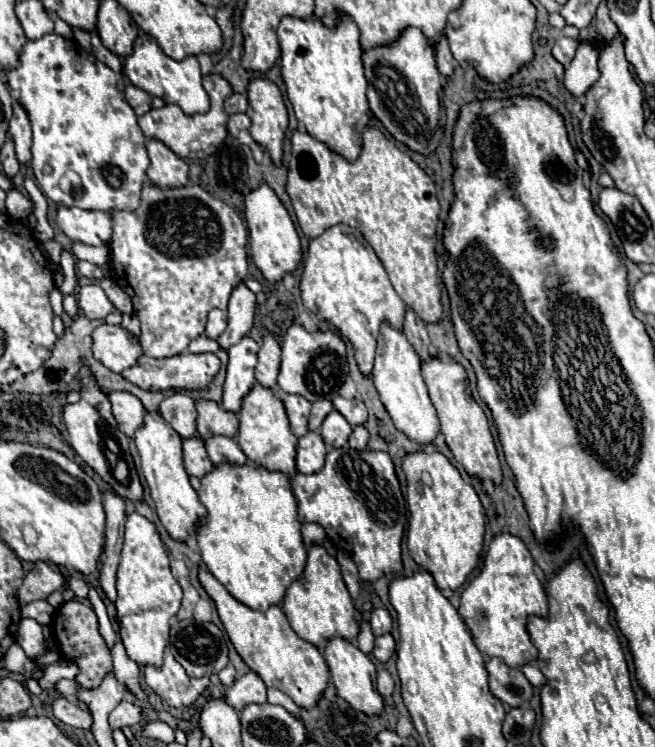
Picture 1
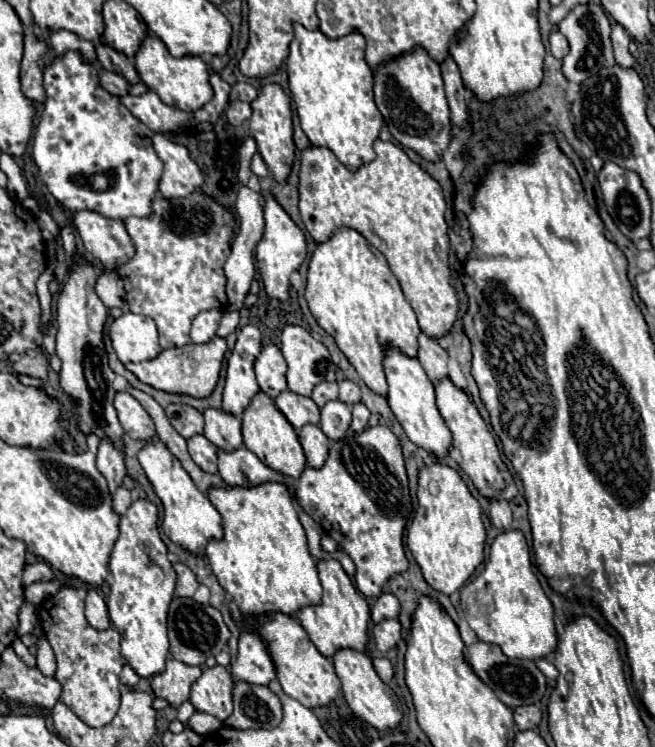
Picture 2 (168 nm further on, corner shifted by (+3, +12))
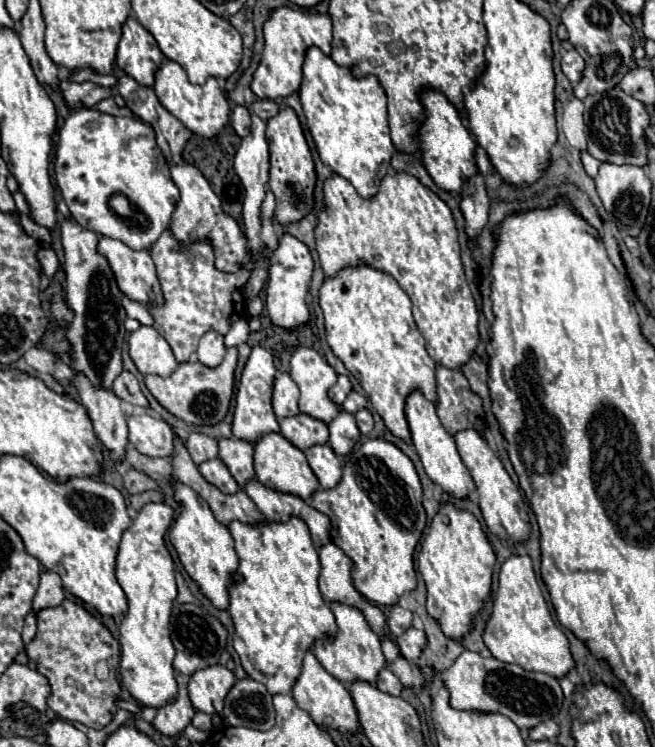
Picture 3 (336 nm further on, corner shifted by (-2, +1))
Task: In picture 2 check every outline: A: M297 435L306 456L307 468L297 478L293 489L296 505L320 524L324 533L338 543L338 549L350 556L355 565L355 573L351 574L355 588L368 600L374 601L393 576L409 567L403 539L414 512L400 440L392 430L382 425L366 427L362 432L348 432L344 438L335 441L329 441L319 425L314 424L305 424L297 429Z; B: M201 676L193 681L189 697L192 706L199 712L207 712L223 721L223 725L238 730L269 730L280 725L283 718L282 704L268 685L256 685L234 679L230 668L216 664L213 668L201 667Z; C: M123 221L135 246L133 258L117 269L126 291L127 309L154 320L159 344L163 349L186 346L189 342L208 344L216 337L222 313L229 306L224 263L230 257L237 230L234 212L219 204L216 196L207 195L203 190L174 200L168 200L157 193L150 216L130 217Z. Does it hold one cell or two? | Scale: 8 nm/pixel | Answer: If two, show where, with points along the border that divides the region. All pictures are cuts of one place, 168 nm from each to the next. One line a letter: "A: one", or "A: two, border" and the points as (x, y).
A: two, border (331, 441), (328, 444), (328, 455), (323, 464), (319, 468), (307, 466)
B: two, border (235, 679), (230, 692), (232, 711), (223, 721)
C: two, border (222, 311), (220, 309), (200, 311), (191, 321), (190, 341)

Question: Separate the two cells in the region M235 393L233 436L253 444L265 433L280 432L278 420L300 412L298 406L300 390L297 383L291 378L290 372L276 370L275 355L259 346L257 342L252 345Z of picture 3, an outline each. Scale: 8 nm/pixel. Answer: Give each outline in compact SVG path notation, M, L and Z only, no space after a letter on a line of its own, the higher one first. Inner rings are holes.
M257 342L253 343L235 392L232 430L237 439L255 444L265 433L280 432L278 418L272 408L272 389L276 372L275 355Z
M277 371L272 389L272 408L278 420L297 415L300 412L299 396L299 387L291 378L290 372Z

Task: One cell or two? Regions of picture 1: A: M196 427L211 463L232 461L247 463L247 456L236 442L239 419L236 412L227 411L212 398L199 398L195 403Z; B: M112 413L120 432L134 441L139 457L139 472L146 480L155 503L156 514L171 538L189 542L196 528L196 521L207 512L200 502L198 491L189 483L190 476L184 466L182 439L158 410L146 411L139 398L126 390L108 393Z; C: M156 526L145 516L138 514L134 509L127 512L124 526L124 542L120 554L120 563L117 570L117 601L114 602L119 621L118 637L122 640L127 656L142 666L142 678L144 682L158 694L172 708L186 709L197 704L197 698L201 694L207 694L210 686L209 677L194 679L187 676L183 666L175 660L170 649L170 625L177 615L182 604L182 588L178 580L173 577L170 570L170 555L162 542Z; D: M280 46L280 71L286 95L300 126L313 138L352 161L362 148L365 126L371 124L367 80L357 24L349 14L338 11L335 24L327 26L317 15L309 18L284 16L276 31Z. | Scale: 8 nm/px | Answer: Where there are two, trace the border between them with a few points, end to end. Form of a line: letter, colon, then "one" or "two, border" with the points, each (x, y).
A: two, border (234, 438), (229, 435), (210, 432), (202, 439)
B: two, border (146, 411), (143, 421), (135, 430), (132, 439)
C: two, border (168, 643), (164, 647), (163, 658), (159, 665), (147, 663), (142, 667)
D: one

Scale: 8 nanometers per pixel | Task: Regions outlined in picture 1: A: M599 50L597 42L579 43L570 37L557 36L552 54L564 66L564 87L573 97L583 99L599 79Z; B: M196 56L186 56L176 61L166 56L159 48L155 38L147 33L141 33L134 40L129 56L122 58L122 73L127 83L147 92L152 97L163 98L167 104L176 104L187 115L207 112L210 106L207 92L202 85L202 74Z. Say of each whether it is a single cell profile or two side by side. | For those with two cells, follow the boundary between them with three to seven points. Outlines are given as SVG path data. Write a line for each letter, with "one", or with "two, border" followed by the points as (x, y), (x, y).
A: two, border (580, 43), (573, 56), (565, 69)
B: one

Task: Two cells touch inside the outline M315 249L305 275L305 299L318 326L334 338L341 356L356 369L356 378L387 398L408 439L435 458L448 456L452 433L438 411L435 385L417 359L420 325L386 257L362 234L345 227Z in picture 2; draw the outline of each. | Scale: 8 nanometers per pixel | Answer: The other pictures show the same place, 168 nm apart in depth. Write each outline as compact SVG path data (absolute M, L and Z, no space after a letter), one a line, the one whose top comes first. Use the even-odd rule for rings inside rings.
M340 228L327 242L317 244L315 249L309 260L308 273L305 275L305 299L309 309L318 326L334 338L341 356L356 369L356 378L362 379L377 396L387 398L389 386L383 366L386 351L388 348L396 348L409 358L417 358L421 330L416 313L407 302L386 257L356 230Z
M388 348L383 366L387 379L387 402L396 420L398 420L408 439L418 448L427 450L435 458L448 456L453 444L452 433L444 418L440 415L436 404L435 385L432 385L422 364L417 358L409 358L396 348Z

